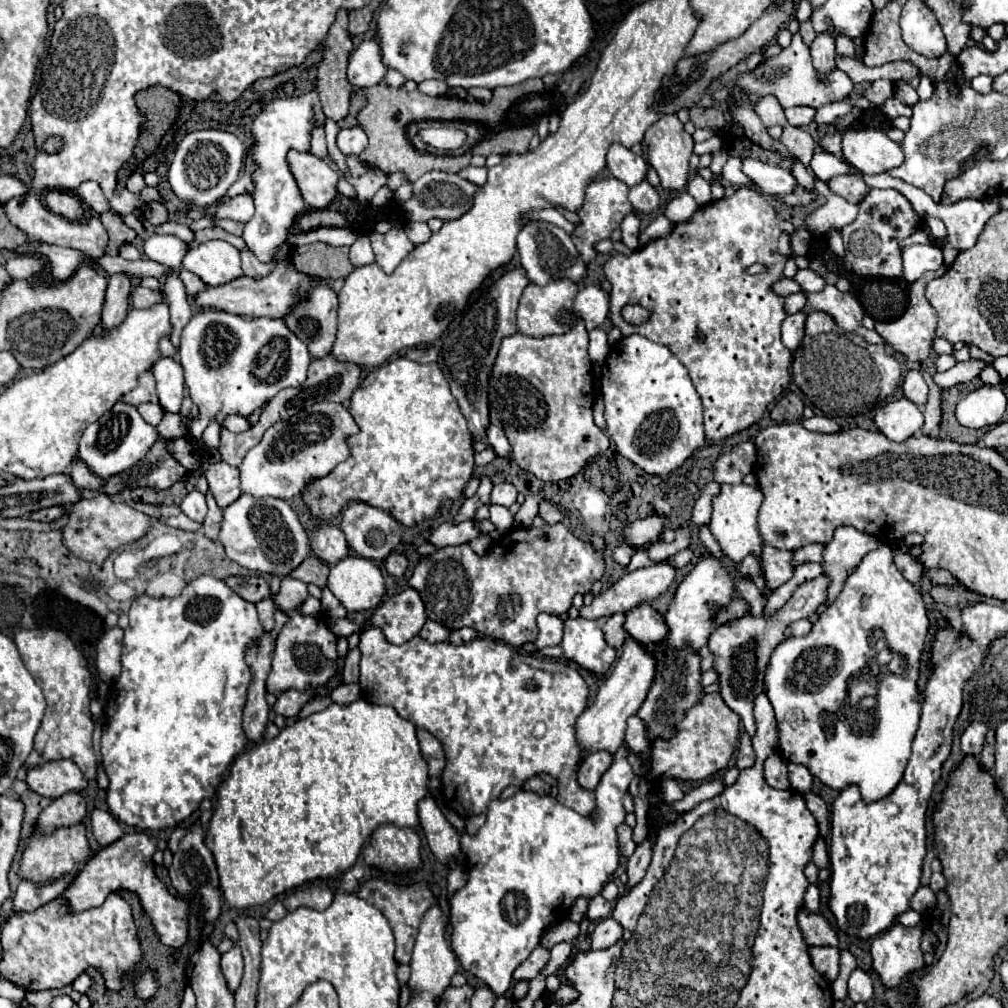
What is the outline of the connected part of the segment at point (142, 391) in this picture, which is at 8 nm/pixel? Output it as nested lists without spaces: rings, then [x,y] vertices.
[[[146,372],[142,374],[142,378],[138,380],[138,386],[128,392],[122,402],[126,404],[132,404],[132,406],[140,406],[144,402],[154,402],[158,404],[158,396],[156,396],[156,380],[154,380],[154,374],[152,372]]]

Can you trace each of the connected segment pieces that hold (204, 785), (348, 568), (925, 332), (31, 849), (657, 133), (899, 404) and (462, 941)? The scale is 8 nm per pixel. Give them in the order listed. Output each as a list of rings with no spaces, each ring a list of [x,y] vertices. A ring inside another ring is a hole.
[[[198,576],[186,588],[180,596],[174,598],[150,598],[148,594],[140,594],[132,600],[130,606],[130,626],[124,630],[124,646],[122,646],[122,674],[114,682],[112,688],[112,706],[106,708],[106,724],[102,730],[102,762],[104,770],[110,778],[108,786],[108,806],[110,812],[122,820],[128,826],[142,828],[142,830],[160,830],[160,828],[174,828],[180,822],[184,822],[202,800],[210,800],[216,794],[216,788],[224,780],[224,774],[228,766],[246,750],[248,742],[242,734],[242,710],[246,704],[248,686],[252,682],[252,672],[244,660],[248,646],[258,642],[264,634],[262,624],[258,622],[256,606],[252,602],[246,602],[240,598],[224,580],[218,580],[214,576]]]
[[[348,556],[330,568],[328,588],[348,612],[374,610],[384,596],[384,578],[374,560]]]
[[[938,268],[934,272],[926,272],[920,280],[914,282],[914,286],[910,288],[910,304],[908,304],[908,310],[902,318],[894,320],[894,322],[876,322],[876,332],[886,340],[886,344],[894,350],[894,352],[900,352],[904,354],[908,360],[926,360],[930,350],[932,350],[932,340],[936,338],[936,322],[938,322],[938,314],[936,310],[932,308],[932,304],[926,300],[924,296],[924,290],[928,286],[930,280],[934,278],[940,278],[946,274],[946,268]]]
[[[76,824],[70,828],[58,828],[54,834],[46,836],[42,832],[34,832],[28,838],[28,846],[22,854],[22,862],[20,862],[20,876],[24,880],[34,880],[34,882],[50,882],[54,878],[60,878],[62,874],[66,874],[66,870],[74,870],[74,866],[78,866],[80,862],[86,862],[90,854],[90,844],[88,844],[88,836],[84,830],[84,824]]]
[[[676,114],[660,116],[660,120],[656,124],[652,124],[650,130],[646,130],[644,142],[648,144],[648,162],[658,172],[662,188],[666,188],[666,190],[682,190],[688,184],[688,172],[690,172],[688,160],[692,156],[694,140],[692,140],[690,134],[684,132],[684,126],[678,120],[678,116]]]
[[[900,398],[880,406],[876,410],[874,422],[886,438],[894,442],[904,442],[922,428],[924,418],[914,402],[910,402],[908,398]]]
[[[626,750],[614,754],[610,770],[602,776],[595,789],[596,814],[580,816],[574,810],[562,806],[554,796],[538,796],[534,792],[520,790],[508,800],[492,800],[488,806],[486,824],[478,834],[470,836],[464,830],[464,818],[454,810],[446,810],[448,822],[460,832],[460,846],[466,852],[470,876],[464,888],[460,888],[450,900],[450,922],[452,922],[452,950],[462,962],[464,970],[490,986],[496,994],[504,994],[512,986],[512,972],[530,956],[530,952],[540,944],[540,936],[546,926],[568,916],[570,906],[578,896],[594,898],[598,896],[610,876],[620,866],[620,846],[616,838],[616,828],[624,822],[622,796],[634,778],[632,766],[626,762]]]

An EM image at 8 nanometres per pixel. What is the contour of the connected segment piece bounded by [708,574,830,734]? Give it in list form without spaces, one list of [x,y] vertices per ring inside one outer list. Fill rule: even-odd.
[[[822,574],[806,584],[802,584],[792,598],[774,612],[774,616],[744,616],[732,622],[726,622],[718,626],[710,638],[708,638],[708,648],[714,654],[714,670],[718,672],[718,684],[720,684],[720,696],[726,702],[728,708],[732,708],[740,718],[748,734],[754,734],[756,722],[754,722],[754,700],[758,694],[764,692],[764,672],[770,660],[772,650],[788,638],[788,626],[796,620],[808,620],[816,610],[826,604],[828,598],[828,576]]]

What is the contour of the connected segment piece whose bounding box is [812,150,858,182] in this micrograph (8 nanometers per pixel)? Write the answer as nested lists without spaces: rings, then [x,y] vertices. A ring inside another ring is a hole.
[[[816,150],[816,152],[814,152],[814,158],[812,158],[812,170],[814,170],[816,176],[818,176],[820,180],[824,180],[824,182],[828,182],[828,180],[834,178],[834,176],[846,174],[846,172],[858,174],[856,168],[850,168],[846,162],[838,160],[836,156],[832,156],[832,154],[824,152],[824,150]]]

